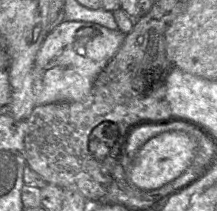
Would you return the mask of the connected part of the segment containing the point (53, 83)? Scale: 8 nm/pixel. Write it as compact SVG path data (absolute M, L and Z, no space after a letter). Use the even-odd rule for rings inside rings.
M63 21L42 42L33 67L35 105L78 102L85 99L99 74L125 40L126 34L100 24L85 21Z

